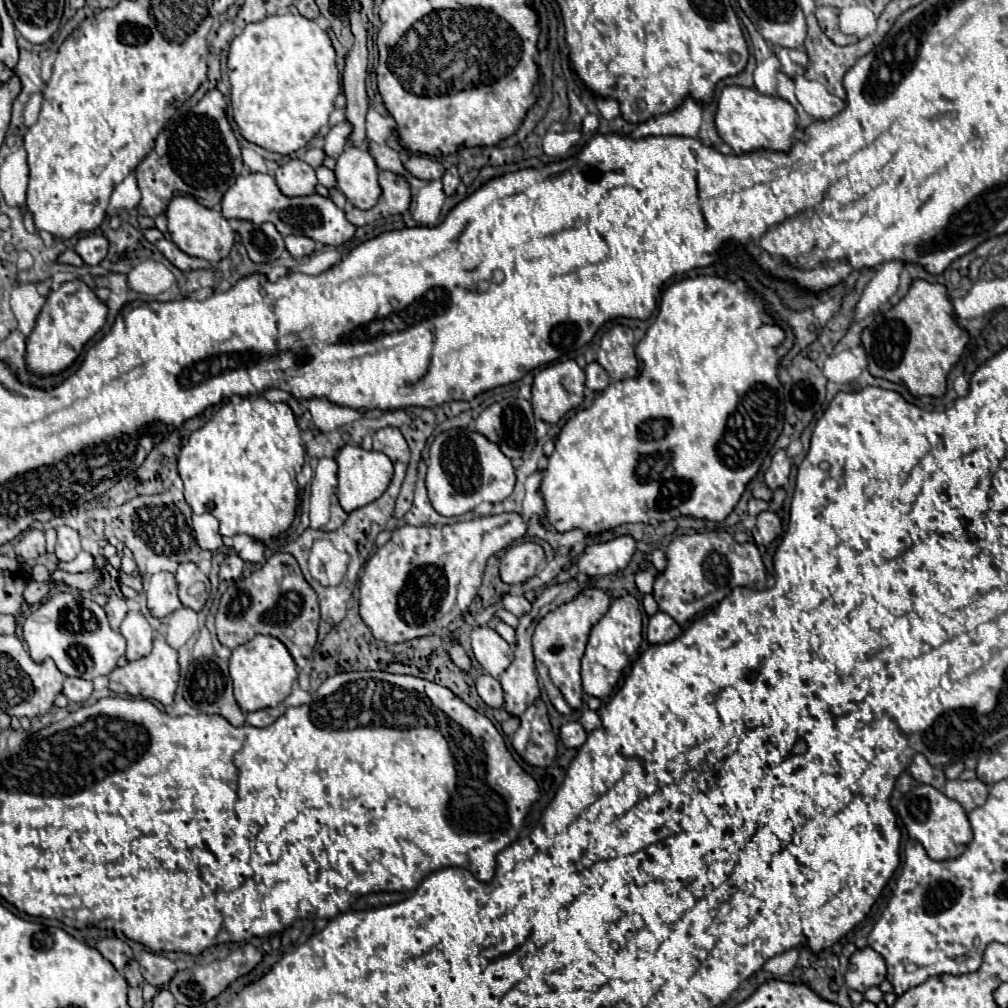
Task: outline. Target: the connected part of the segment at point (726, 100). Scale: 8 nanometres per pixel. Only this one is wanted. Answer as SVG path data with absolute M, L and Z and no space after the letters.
M728 85L722 89L722 95L718 99L718 109L716 109L716 129L718 135L728 143L736 155L756 151L756 149L774 149L774 151L788 151L790 149L790 137L796 129L796 109L772 95L764 95L756 89L748 87L738 87L738 85Z

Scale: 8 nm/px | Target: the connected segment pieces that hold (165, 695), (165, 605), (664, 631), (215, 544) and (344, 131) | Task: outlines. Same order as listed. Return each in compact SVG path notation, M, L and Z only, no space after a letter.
M156 637L154 639L154 649L150 655L136 659L136 661L128 661L124 667L116 667L110 673L110 689L118 695L130 695L130 697L142 697L142 699L156 699L162 705L172 705L174 701L174 693L178 687L178 677L180 677L180 669L178 669L178 655L176 651L164 641L164 637Z
M154 573L148 579L148 591L146 591L148 609L154 617L166 617L182 607L178 599L178 583L172 573Z
M658 611L648 621L648 641L650 643L668 643L670 639L676 639L682 633L682 627L666 613Z
M210 513L192 515L192 529L196 533L196 539L202 549L208 551L220 551L224 547L222 535L218 531L218 521Z
M344 121L344 123L340 123L340 125L336 125L336 127L332 127L332 129L328 131L328 135L326 135L326 139L324 139L324 153L326 153L328 157L338 159L338 155L340 155L340 153L344 151L344 147L346 147L348 131L352 131L352 127L350 127L348 121Z

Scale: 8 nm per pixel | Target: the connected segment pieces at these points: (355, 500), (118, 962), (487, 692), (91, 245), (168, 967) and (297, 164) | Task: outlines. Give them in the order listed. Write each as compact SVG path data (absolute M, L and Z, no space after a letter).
M356 445L342 447L336 455L336 463L338 463L336 495L338 495L338 501L346 513L360 509L368 503L372 503L374 499L378 499L386 491L386 487L390 485L390 479L394 475L394 467L386 455L382 455L378 451L366 451Z
M108 937L98 941L98 951L102 953L104 959L108 959L118 971L122 971L132 959L134 959L134 951L118 937Z
M480 675L476 679L476 689L478 695L482 697L482 701L490 707L502 707L504 699L502 699L502 687L498 683L498 679L494 679L492 675Z
M88 235L76 243L76 253L84 259L84 263L98 265L104 261L108 247L110 247L110 243L104 235Z
M150 951L140 953L138 963L140 963L140 971L142 971L142 977L146 979L146 983L150 983L154 987L168 985L174 979L174 975L178 973L178 967L170 959L150 953Z
M300 159L282 163L276 171L276 183L280 191L288 197L308 197L316 193L316 171Z

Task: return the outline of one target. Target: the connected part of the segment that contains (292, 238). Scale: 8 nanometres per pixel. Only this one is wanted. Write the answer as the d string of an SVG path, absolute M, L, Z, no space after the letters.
M288 235L284 237L284 241L286 241L286 249L294 259L304 259L312 255L316 247L316 243L310 237L302 237L302 235Z

